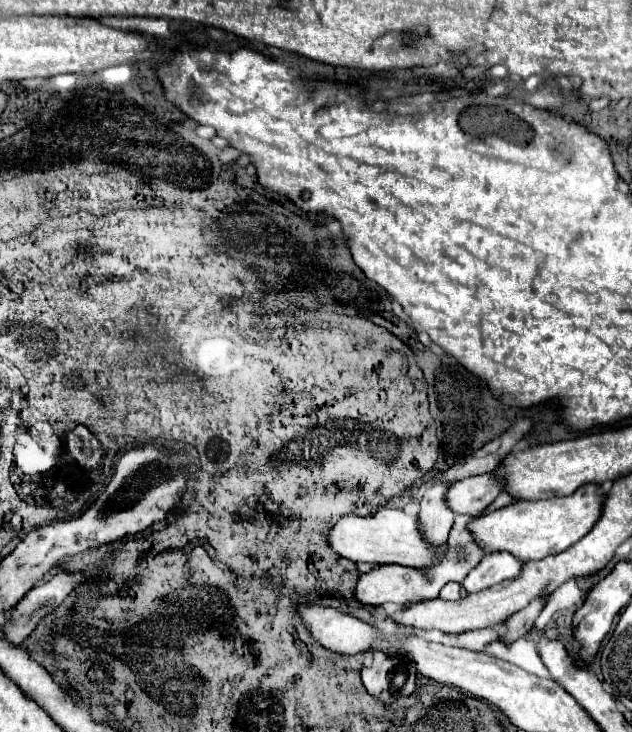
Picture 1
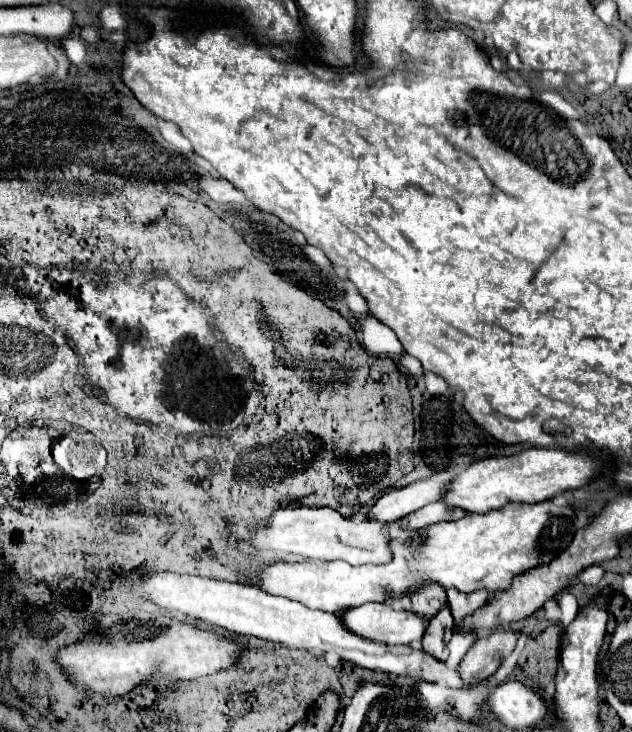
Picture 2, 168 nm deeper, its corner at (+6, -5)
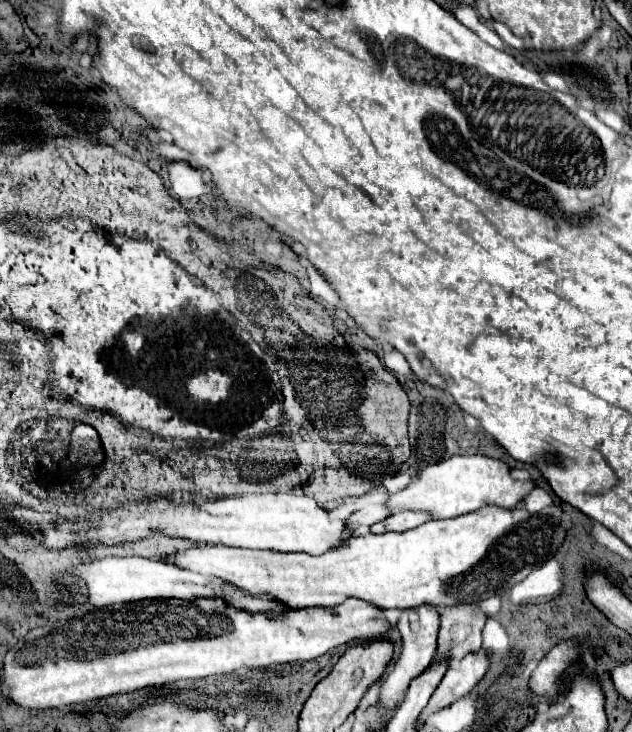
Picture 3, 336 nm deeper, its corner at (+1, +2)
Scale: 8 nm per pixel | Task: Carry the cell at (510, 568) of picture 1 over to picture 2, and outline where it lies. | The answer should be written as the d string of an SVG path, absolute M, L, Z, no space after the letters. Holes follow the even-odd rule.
M456 588L448 590L448 604L454 612L454 620L460 620L462 616L478 610L486 602L486 598L488 598L486 590L476 590L476 592L470 592L470 594L458 592Z

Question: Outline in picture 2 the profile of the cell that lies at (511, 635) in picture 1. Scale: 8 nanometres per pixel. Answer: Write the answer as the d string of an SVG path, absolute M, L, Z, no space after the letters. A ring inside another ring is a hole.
M498 630L488 636L476 638L476 642L466 652L460 664L462 680L466 680L466 684L476 684L480 680L490 678L500 668L504 658L512 654L516 642L518 642L516 630Z

